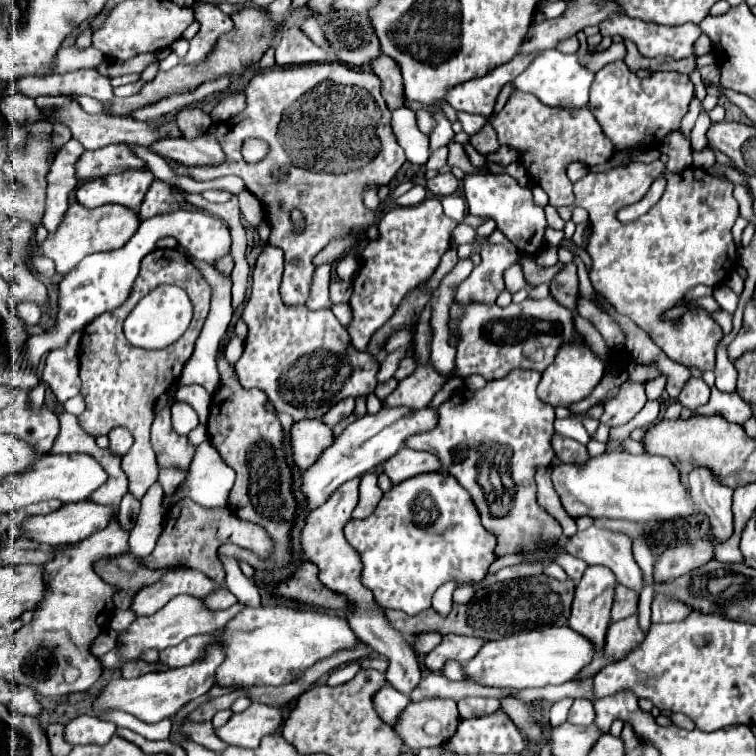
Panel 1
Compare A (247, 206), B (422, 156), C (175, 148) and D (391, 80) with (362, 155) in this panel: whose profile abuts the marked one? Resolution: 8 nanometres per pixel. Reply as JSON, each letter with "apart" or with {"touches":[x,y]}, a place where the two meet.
{"A":{"touches":[254,195]},"B":{"touches":[396,138]},"C":{"touches":[222,151]},"D":{"touches":[380,90]}}

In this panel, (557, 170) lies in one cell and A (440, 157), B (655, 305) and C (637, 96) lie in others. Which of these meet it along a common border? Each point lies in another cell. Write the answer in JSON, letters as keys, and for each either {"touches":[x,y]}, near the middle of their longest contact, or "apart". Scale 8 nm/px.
{"A":"apart","B":{"touches":[575,194]},"C":{"touches":[601,127]}}

